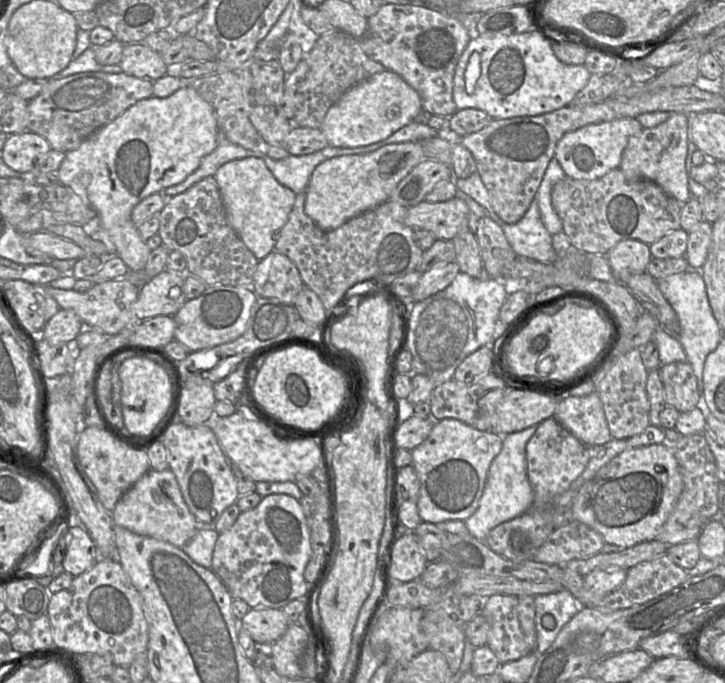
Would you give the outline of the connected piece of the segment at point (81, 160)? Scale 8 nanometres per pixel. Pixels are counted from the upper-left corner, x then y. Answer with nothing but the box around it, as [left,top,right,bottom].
[57,86,218,271]

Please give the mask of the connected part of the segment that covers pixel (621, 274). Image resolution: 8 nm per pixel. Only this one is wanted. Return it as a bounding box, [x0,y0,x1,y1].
[606,239,652,284]

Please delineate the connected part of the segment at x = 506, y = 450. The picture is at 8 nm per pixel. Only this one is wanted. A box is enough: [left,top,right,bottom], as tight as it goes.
[465,425,538,541]

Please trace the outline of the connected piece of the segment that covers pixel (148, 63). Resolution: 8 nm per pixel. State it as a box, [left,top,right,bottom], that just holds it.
[118,42,168,82]

